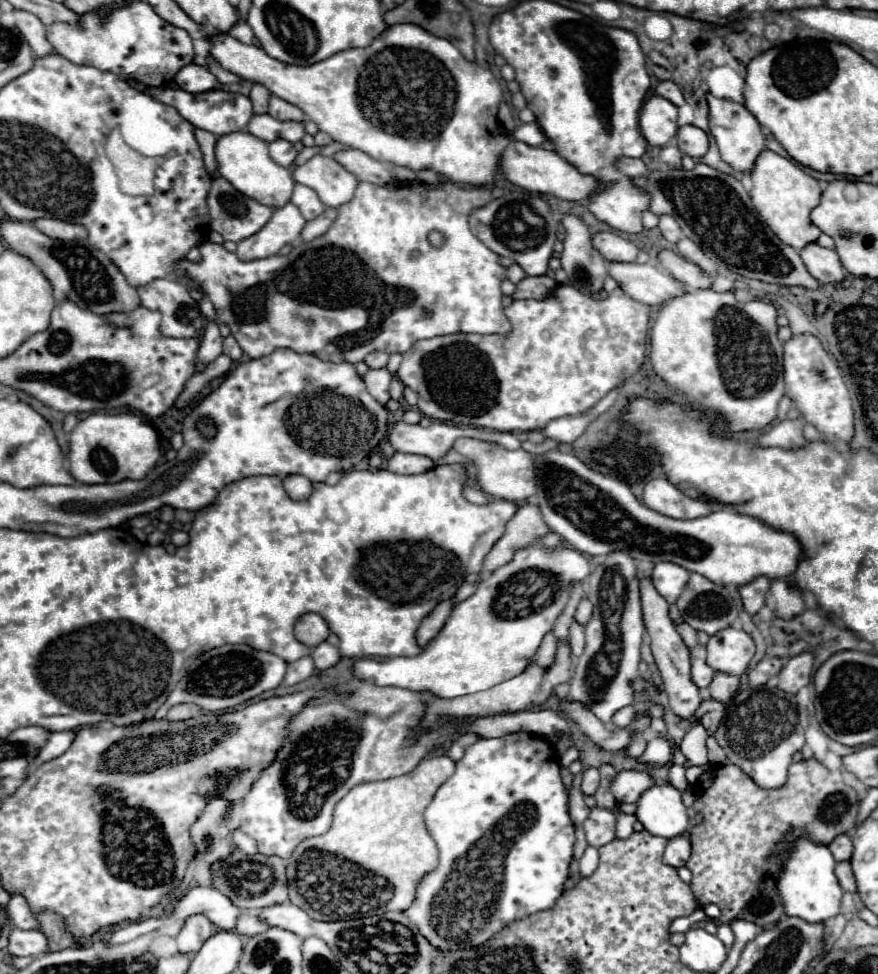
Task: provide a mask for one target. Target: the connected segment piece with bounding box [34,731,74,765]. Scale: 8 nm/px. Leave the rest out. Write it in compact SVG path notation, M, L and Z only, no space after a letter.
M60 731L60 733L52 733L46 741L46 745L38 751L38 755L34 757L34 765L42 765L50 759L56 759L60 757L68 747L70 743L74 741L74 731Z

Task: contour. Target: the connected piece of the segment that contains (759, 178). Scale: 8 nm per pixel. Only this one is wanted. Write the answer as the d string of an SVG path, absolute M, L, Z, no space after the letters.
M764 149L758 155L758 161L754 163L750 177L752 177L752 189L750 189L752 205L770 225L770 229L774 229L778 239L782 239L786 245L798 251L806 247L810 241L818 239L820 229L810 221L810 211L820 203L822 195L822 187L818 185L816 179L806 175L792 159L780 157L778 153L768 149Z

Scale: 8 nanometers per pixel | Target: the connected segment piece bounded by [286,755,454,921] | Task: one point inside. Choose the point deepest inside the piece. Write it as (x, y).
(378, 848)

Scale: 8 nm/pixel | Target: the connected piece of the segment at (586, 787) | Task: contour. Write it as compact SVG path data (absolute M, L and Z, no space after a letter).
M588 767L584 771L584 779L582 779L582 793L584 795L594 795L596 789L598 789L598 783L600 783L598 769L596 767Z

